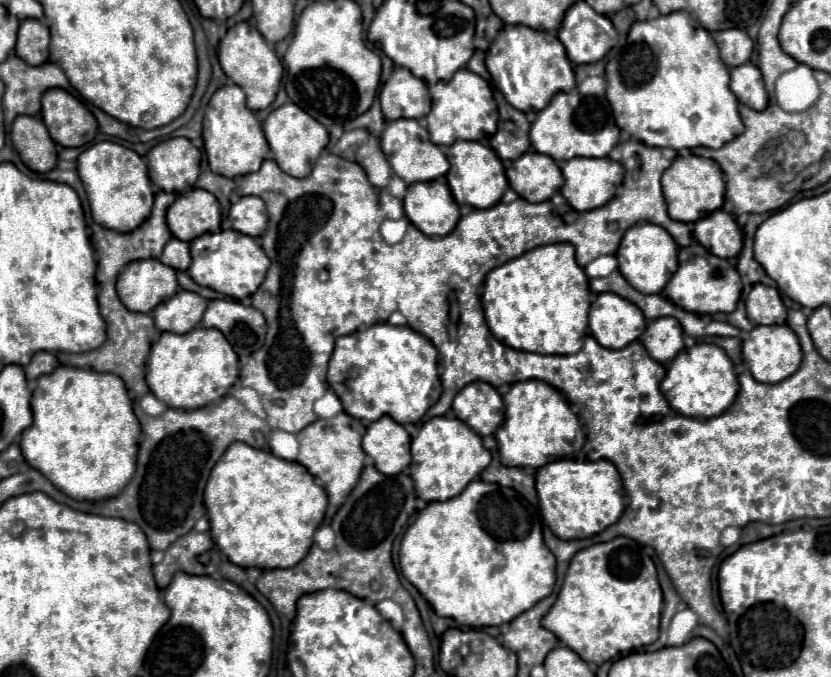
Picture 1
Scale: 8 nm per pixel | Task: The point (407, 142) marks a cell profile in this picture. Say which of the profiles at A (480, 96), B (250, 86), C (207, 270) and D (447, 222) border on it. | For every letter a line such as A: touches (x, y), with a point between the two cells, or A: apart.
A: touches (429, 136)
B: apart
C: apart
D: touches (424, 181)

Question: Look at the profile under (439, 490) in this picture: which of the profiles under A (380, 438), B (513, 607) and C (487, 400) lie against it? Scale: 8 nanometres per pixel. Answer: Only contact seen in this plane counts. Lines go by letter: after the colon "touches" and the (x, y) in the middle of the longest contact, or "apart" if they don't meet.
A: touches (410, 454)
B: touches (455, 495)
C: touches (469, 426)

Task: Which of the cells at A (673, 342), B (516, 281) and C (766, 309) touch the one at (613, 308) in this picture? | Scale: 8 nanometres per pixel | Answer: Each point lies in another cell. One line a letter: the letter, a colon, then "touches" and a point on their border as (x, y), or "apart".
A: touches (643, 331)
B: touches (588, 315)
C: apart

